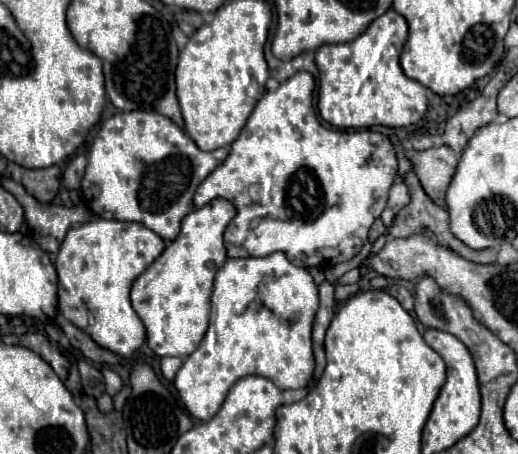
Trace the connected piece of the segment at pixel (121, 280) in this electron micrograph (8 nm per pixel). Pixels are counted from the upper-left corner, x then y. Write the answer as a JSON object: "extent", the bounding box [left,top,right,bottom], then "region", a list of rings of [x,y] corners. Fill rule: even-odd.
{"extent":[55,219,163,357],"region":[[[95,219],[71,227],[55,261],[61,315],[89,333],[97,345],[131,357],[145,341],[145,327],[131,307],[129,291],[133,281],[163,253],[163,249],[163,239],[143,223]]]}

